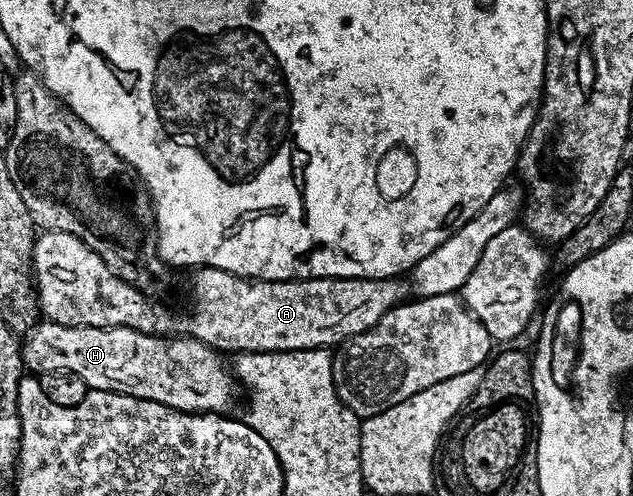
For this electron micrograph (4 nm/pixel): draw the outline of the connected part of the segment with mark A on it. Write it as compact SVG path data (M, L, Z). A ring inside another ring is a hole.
M43 231L36 236L31 252L33 284L39 298L39 312L59 325L89 327L129 327L156 335L186 335L205 343L223 355L236 353L277 353L294 349L338 347L353 335L376 325L394 305L408 296L409 289L399 279L374 277L304 277L298 281L257 281L238 277L229 271L199 267L191 281L191 306L187 313L170 313L140 289L125 283L81 239L68 233Z

